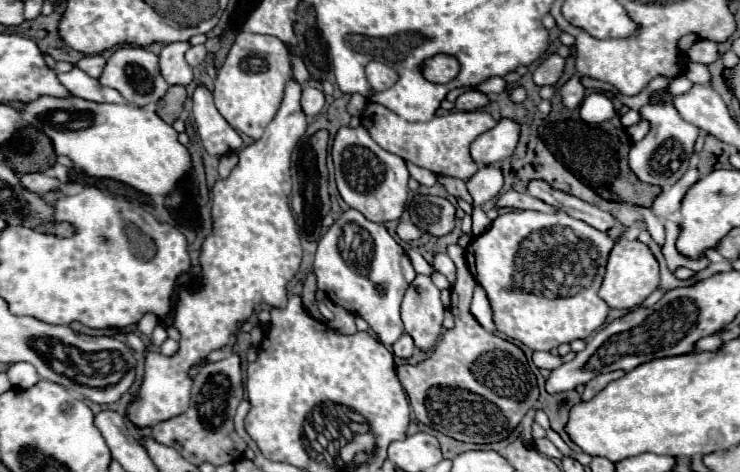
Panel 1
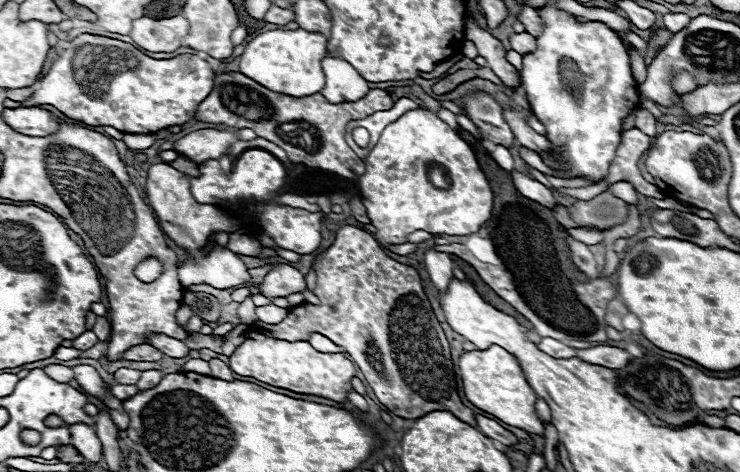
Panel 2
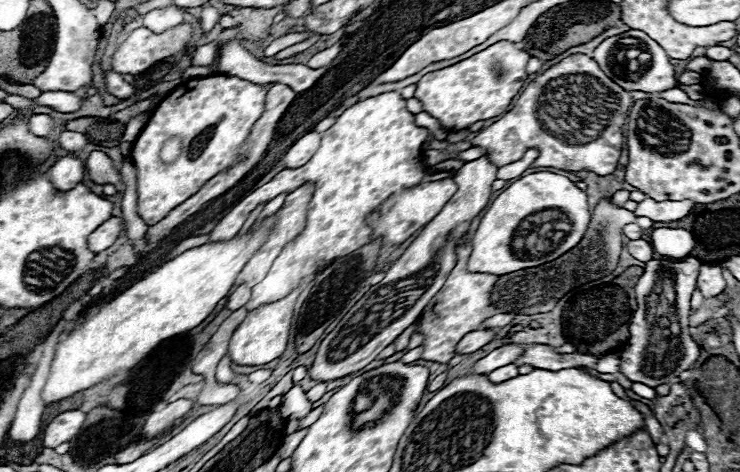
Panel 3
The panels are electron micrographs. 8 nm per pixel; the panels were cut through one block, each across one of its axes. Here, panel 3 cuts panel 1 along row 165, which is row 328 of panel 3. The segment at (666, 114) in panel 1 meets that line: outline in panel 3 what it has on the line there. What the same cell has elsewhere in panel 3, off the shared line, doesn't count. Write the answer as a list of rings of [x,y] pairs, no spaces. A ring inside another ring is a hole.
[[[688,256],[686,260],[650,260],[644,266],[644,274],[636,284],[638,308],[632,316],[630,338],[622,352],[620,372],[632,382],[646,386],[660,386],[690,370],[700,356],[698,344],[688,332],[690,318],[690,296],[696,288],[696,276],[702,262]]]

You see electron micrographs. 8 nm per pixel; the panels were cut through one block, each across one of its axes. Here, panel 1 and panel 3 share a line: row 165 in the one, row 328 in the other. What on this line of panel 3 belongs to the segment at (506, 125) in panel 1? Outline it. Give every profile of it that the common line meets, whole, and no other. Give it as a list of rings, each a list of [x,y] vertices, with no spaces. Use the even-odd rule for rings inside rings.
[[[478,328],[474,332],[468,332],[468,336],[464,336],[456,348],[458,354],[470,354],[480,350],[482,346],[486,346],[488,342],[492,342],[496,336],[496,332],[492,328]]]

